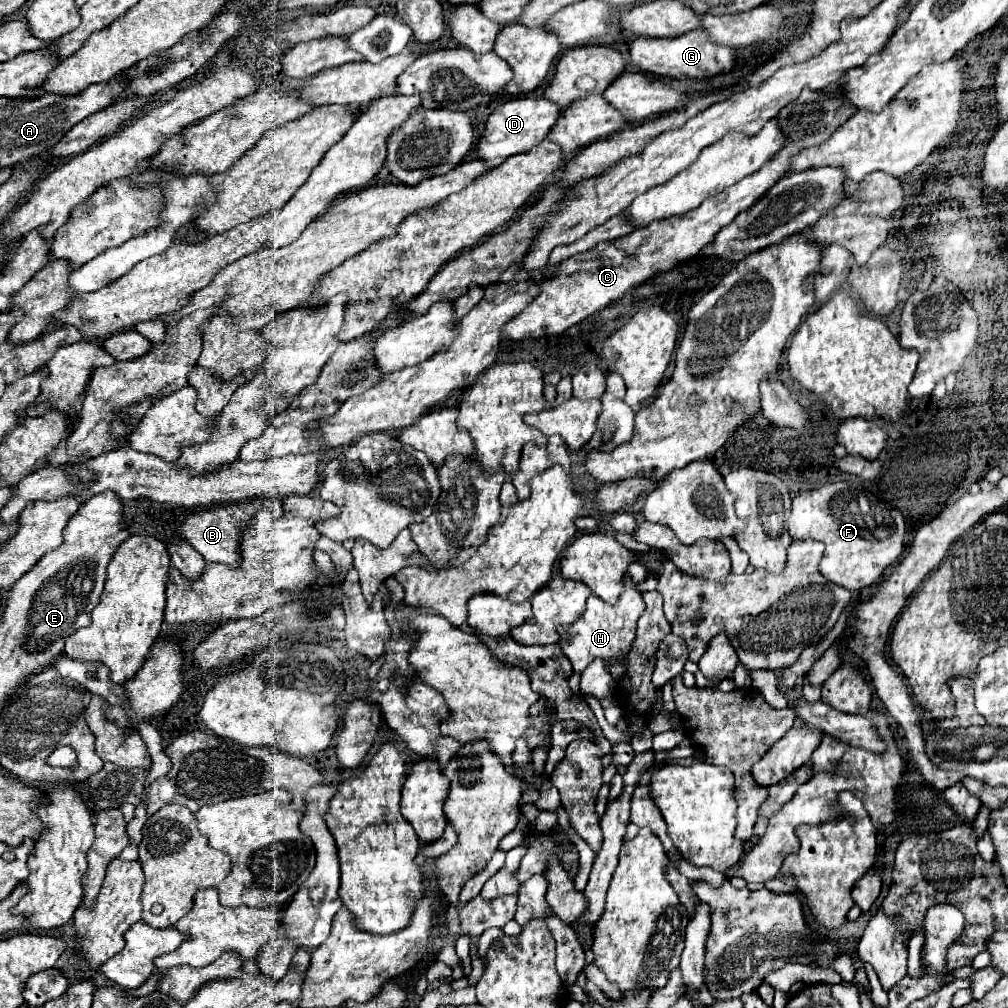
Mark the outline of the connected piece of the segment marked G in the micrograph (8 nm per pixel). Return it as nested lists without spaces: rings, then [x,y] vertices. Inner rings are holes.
[[[702,29],[688,31],[680,37],[672,39],[656,39],[656,37],[638,37],[630,45],[632,63],[640,71],[648,71],[654,75],[674,77],[674,79],[706,79],[718,73],[728,73],[734,69],[734,49],[710,43],[708,35]]]

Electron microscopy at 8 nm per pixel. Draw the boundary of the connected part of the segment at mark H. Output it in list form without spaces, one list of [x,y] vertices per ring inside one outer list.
[[[634,589],[624,591],[620,595],[618,605],[614,605],[614,607],[604,603],[600,597],[590,595],[584,615],[572,627],[566,629],[566,635],[570,637],[570,641],[560,643],[564,655],[572,663],[574,673],[582,673],[594,659],[602,659],[606,669],[610,669],[614,663],[622,661],[622,657],[626,657],[626,653],[630,651],[630,647],[636,639],[636,621],[640,617],[640,613],[644,613],[644,601],[642,601],[642,595]]]

